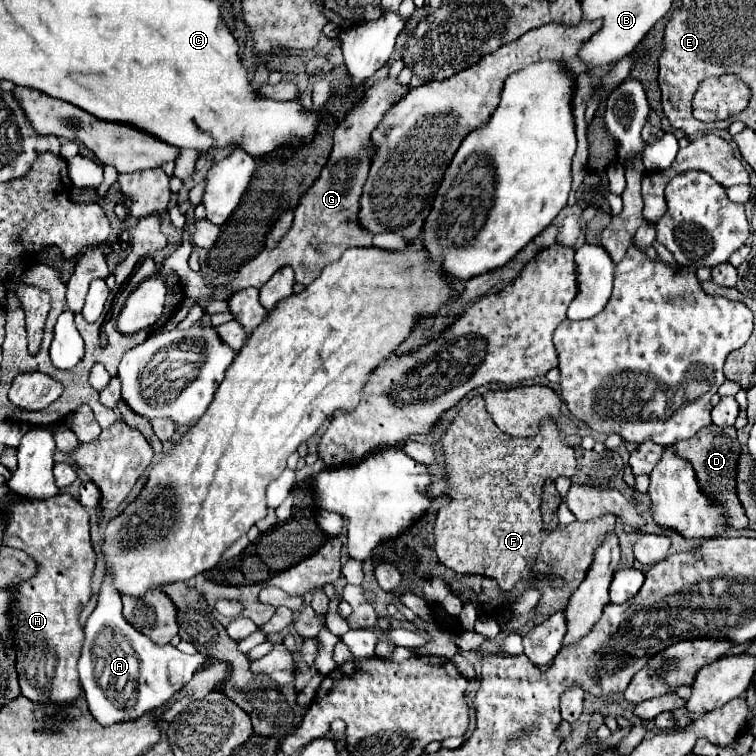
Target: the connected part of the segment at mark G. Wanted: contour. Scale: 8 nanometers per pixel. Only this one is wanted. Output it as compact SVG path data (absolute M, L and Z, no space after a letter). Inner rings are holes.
M383 79L375 83L371 89L367 89L365 97L337 125L335 137L333 137L331 161L327 161L319 179L301 197L295 209L295 219L291 229L275 249L263 249L257 257L247 261L239 269L237 277L229 281L231 293L237 293L247 287L259 289L283 265L291 265L295 269L296 282L307 287L320 275L326 265L338 260L345 249L371 247L373 235L357 227L357 199L361 197L361 187L369 171L371 133L377 129L391 103L401 99L405 93L407 89L403 89L395 79Z

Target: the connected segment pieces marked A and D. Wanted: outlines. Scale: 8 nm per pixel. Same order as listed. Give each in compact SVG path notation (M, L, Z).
M109 577L105 579L97 607L87 619L85 643L77 663L89 711L101 725L139 719L143 713L161 707L191 681L203 661L207 663L207 657L201 653L185 655L173 645L155 645L147 635L135 631L123 617L121 597L109 587Z
M709 425L709 427L705 427L705 431L699 431L693 439L675 443L675 451L681 457L685 457L687 461L691 461L703 495L711 503L725 507L725 521L729 523L727 527L733 531L747 529L749 519L747 519L745 509L737 497L737 481L735 481L737 479L737 461L741 455L741 445L737 441L737 429L735 427Z

